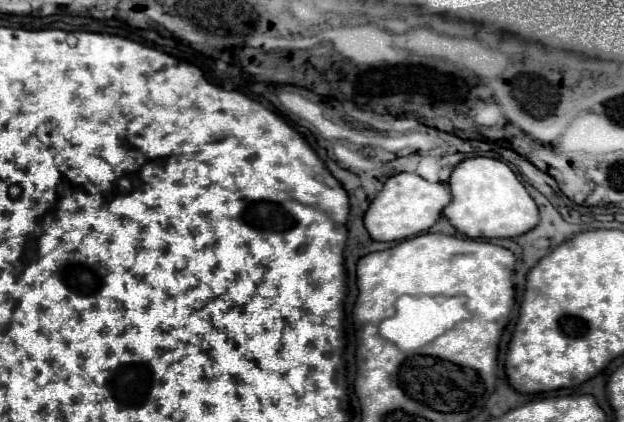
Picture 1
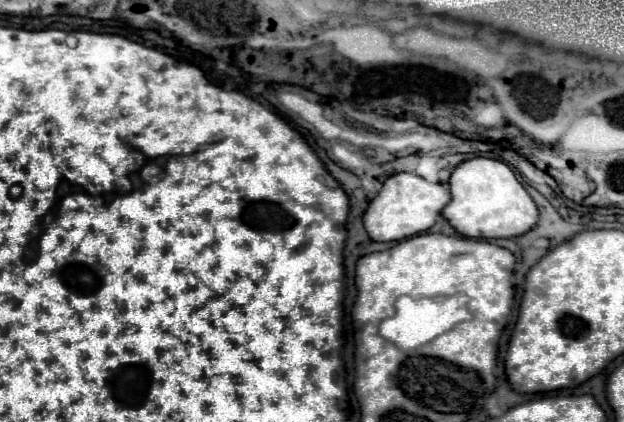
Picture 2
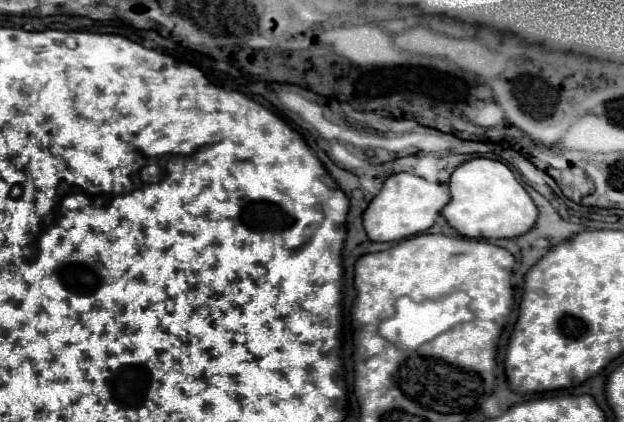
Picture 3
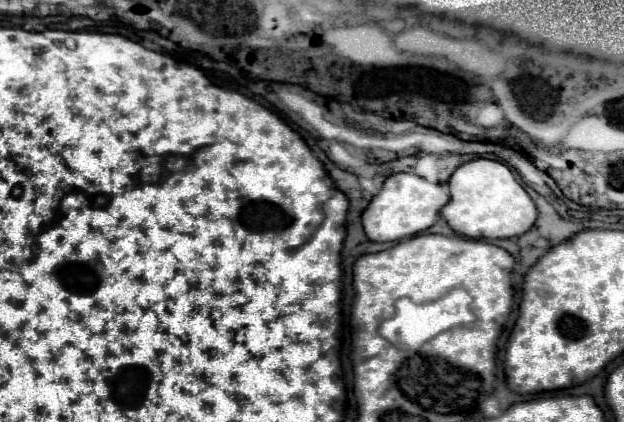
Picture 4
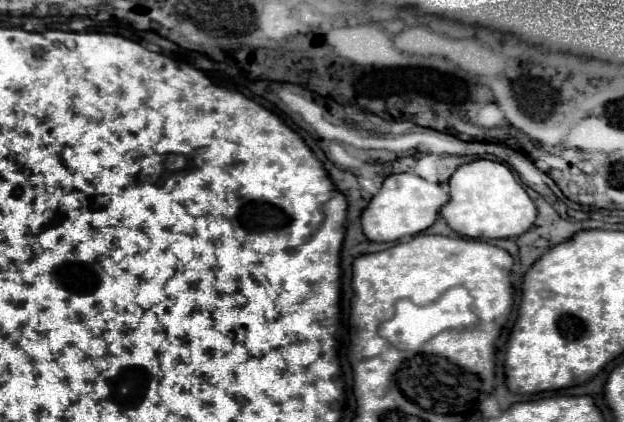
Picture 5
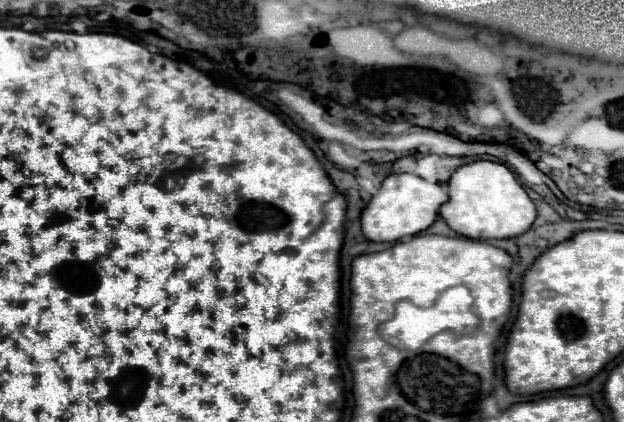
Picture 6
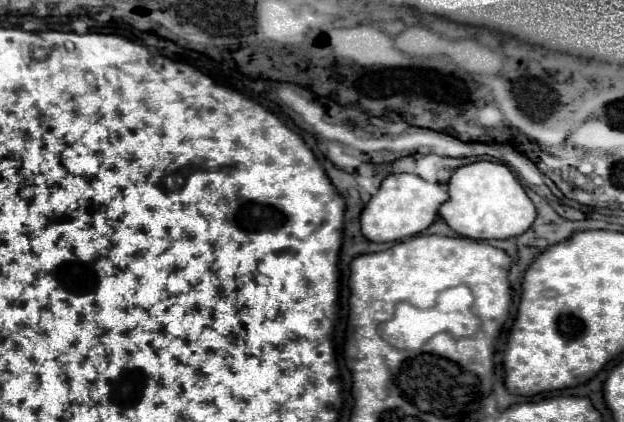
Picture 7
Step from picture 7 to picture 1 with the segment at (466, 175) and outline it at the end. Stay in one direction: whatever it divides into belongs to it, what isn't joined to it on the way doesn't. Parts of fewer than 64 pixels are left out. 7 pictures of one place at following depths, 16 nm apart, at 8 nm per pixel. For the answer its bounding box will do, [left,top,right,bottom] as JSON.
[444,156,540,238]

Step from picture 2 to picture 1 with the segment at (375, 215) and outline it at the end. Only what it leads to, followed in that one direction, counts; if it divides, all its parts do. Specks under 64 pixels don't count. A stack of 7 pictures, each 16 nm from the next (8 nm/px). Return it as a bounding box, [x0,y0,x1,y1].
[364,172,452,242]

